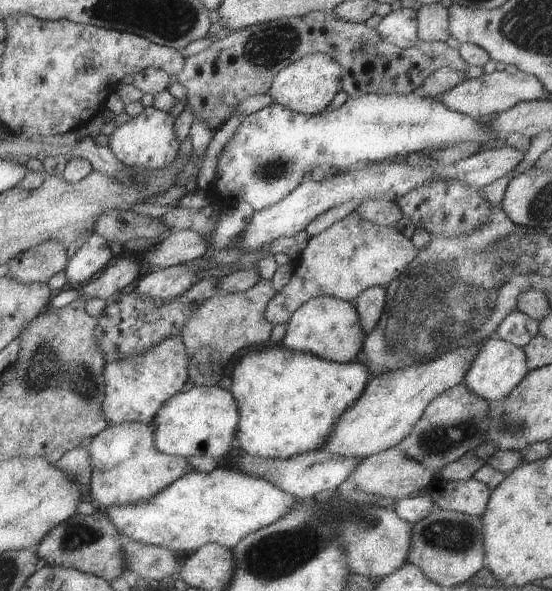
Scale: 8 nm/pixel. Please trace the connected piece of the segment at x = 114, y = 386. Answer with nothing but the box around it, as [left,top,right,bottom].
[102,335,190,425]

